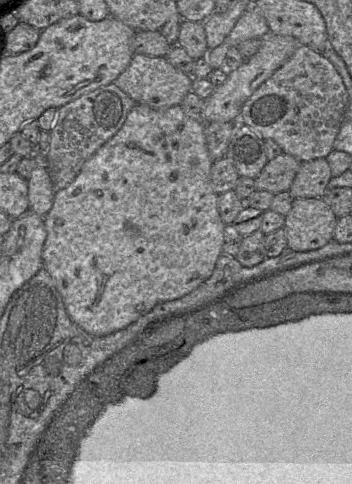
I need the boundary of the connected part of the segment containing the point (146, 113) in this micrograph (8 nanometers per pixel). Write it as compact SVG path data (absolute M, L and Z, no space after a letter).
M136 103L118 132L83 164L75 179L65 188L55 191L52 207L44 216L47 236L42 250L43 268L51 276L69 317L87 333L104 336L123 329L157 304L192 292L212 274L219 256L223 253L226 225L218 210L219 195L214 191L211 182L211 167L214 161L207 149L206 124L199 116L187 114L181 105L153 109Z

